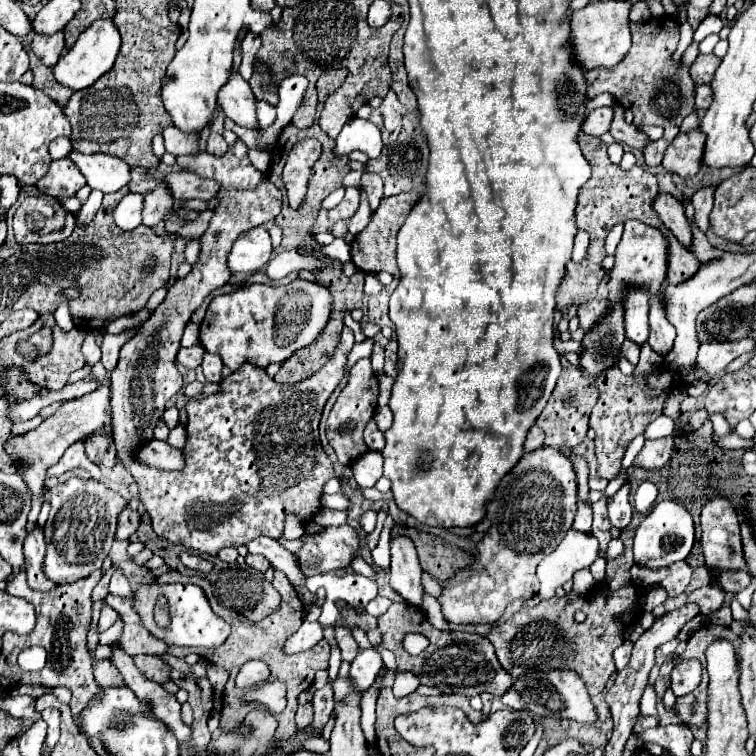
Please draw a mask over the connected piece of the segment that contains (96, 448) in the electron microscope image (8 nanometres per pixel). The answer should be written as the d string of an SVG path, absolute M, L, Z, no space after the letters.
M102 427L100 435L96 435L96 439L88 439L86 455L92 463L96 463L100 467L114 467L118 463L110 427Z

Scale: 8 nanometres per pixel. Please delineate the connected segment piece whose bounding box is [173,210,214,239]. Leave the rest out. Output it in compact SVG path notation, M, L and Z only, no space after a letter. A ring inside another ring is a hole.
M213 210L200 212L197 220L182 226L178 231L176 231L176 233L173 234L173 238L183 237L200 239L208 228L213 212Z

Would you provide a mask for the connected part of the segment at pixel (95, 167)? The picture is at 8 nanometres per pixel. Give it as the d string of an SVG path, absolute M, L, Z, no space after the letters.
M70 151L68 157L74 161L80 173L84 173L92 189L100 189L102 193L112 193L130 183L130 167L118 157L106 153L84 155L80 151Z

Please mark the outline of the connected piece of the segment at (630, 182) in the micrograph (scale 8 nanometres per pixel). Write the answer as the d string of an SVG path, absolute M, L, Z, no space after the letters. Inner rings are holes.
M582 133L580 147L582 147L586 159L592 163L592 177L580 189L578 207L576 207L578 229L586 229L590 233L590 247L588 247L588 257L586 257L586 261L590 261L590 263L588 265L586 263L568 263L568 277L574 281L580 281L580 283L568 283L568 277L564 279L564 283L560 287L560 295L558 295L558 309L566 309L576 303L576 299L574 299L576 289L584 289L584 269L596 269L600 265L600 247L604 247L606 235L610 233L610 229L616 223L626 223L628 219L640 219L648 225L660 227L662 231L666 229L650 205L650 201L658 193L656 175L648 173L642 165L634 165L630 171L624 171L620 165L616 165L608 159L606 143L598 137Z

